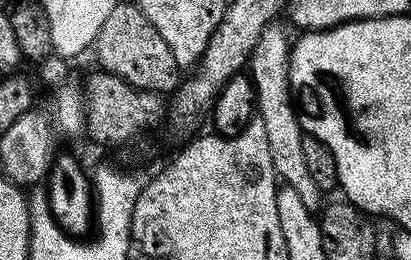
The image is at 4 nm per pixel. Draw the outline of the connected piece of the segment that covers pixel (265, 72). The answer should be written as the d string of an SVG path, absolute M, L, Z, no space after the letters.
M274 21L263 29L253 53L247 64L248 74L253 80L257 93L256 114L261 120L263 130L267 133L267 149L271 149L273 168L277 170L277 178L282 184L295 189L302 199L303 205L314 213L323 207L323 192L315 185L311 172L303 158L303 132L301 122L297 119L297 110L293 108L293 99L289 95L289 48L291 39L285 36L280 22Z

